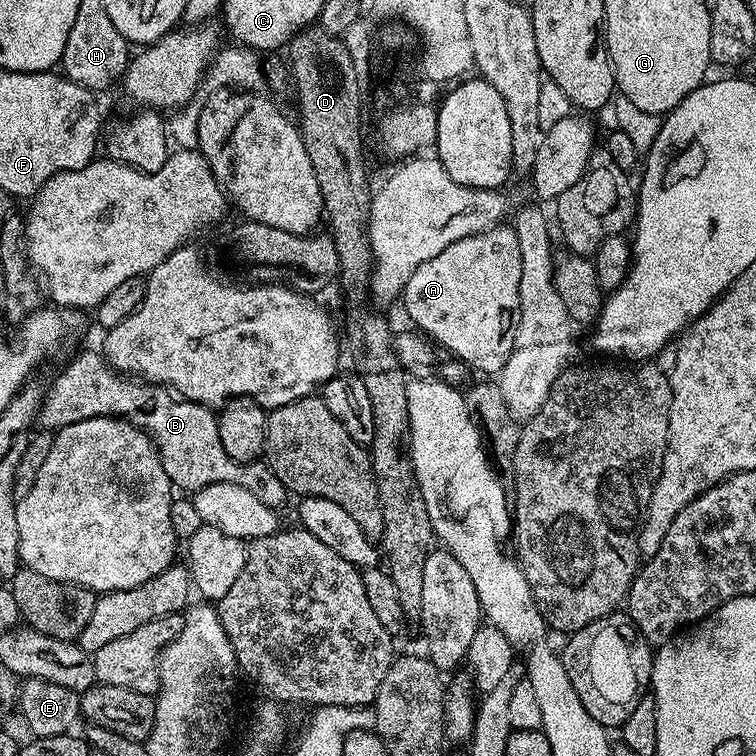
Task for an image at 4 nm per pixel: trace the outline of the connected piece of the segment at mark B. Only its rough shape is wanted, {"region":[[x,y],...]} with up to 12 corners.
{"region":[[80,352],[53,378],[36,424],[95,416],[141,428],[172,485],[245,479],[217,413]]}

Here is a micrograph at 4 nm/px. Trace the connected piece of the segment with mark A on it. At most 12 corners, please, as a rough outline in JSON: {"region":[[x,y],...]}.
{"region":[[515,227],[422,262],[402,293],[423,335],[498,374],[514,350]]}

